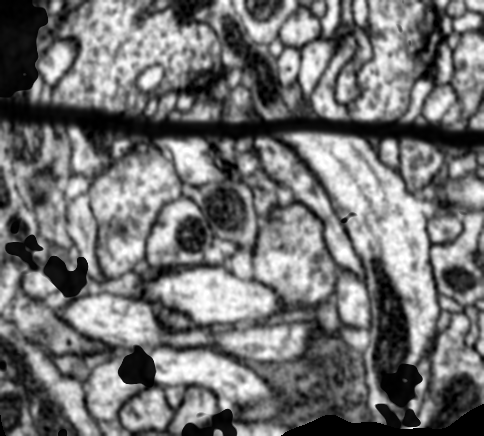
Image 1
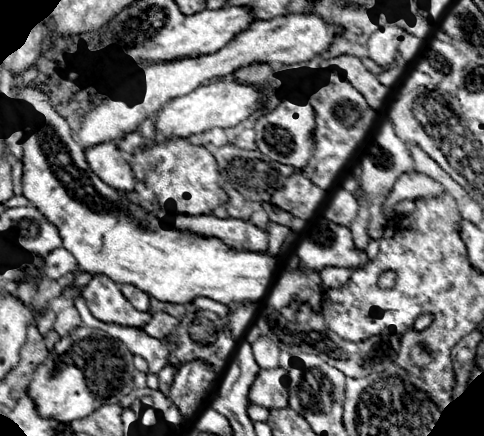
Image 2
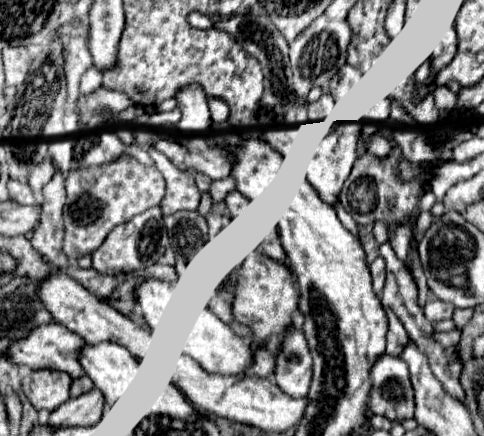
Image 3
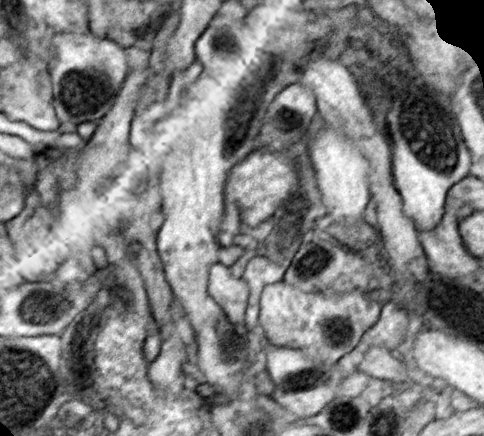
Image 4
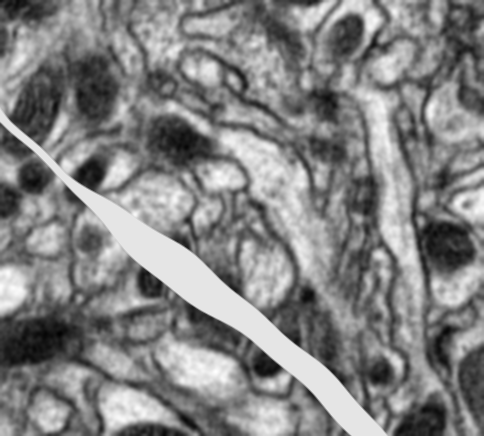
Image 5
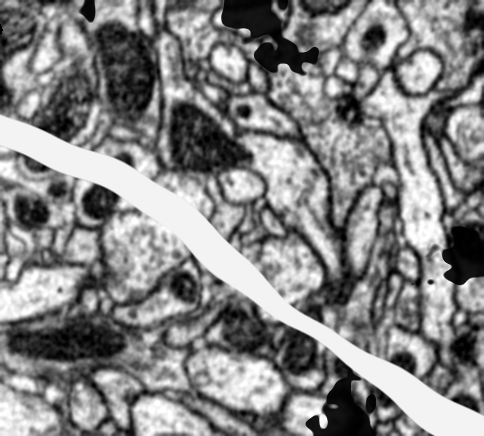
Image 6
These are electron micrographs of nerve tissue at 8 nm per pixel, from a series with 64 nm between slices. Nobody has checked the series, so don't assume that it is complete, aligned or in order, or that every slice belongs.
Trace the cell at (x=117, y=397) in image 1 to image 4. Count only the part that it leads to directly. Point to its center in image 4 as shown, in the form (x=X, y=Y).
(x=444, y=246)

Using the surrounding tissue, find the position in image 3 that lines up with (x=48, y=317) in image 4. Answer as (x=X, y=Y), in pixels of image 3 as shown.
(x=310, y=50)

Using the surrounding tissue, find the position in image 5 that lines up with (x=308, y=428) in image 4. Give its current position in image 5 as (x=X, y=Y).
(x=56, y=139)

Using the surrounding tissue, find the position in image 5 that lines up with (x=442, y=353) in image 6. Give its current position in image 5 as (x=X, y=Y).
(x=414, y=356)

